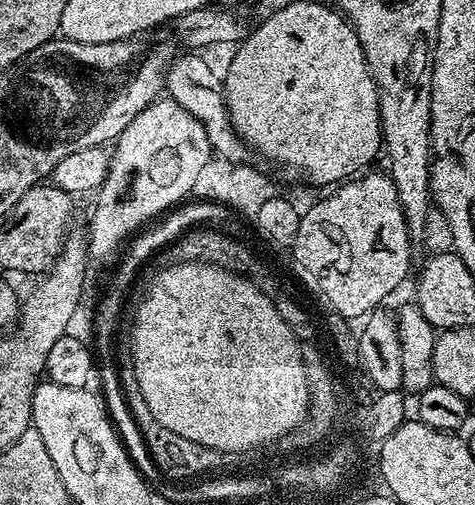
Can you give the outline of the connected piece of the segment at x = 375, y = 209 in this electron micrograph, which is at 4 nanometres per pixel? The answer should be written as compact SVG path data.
M358 174L334 186L330 195L325 195L318 203L304 208L298 221L298 232L291 244L298 277L309 283L311 290L321 294L322 301L333 310L334 316L346 321L360 320L374 309L380 308L380 303L404 281L405 274L409 271L411 236L405 224L403 209L399 205L399 193L388 174L369 174Z

